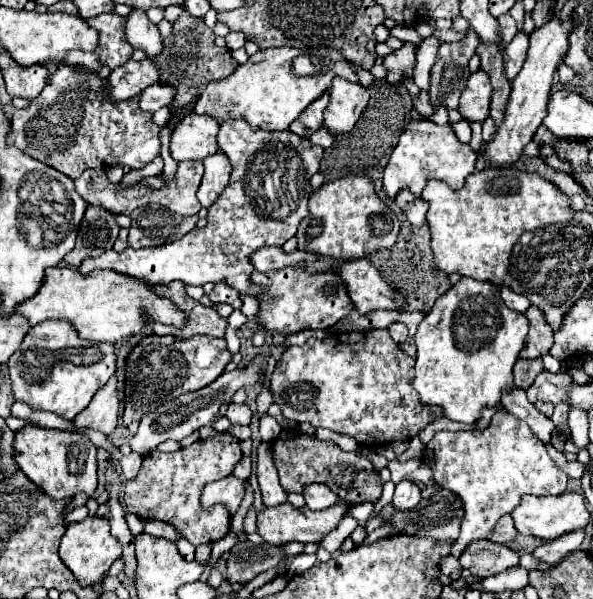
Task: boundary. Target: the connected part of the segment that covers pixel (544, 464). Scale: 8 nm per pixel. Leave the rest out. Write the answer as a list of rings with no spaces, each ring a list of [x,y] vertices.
[[[498,409],[490,425],[482,431],[438,431],[426,445],[424,457],[438,487],[456,493],[464,505],[460,537],[452,547],[454,557],[468,543],[486,539],[496,527],[496,521],[520,505],[520,497],[560,495],[568,483],[568,475],[556,467],[546,447],[532,437],[532,429],[506,409]]]

